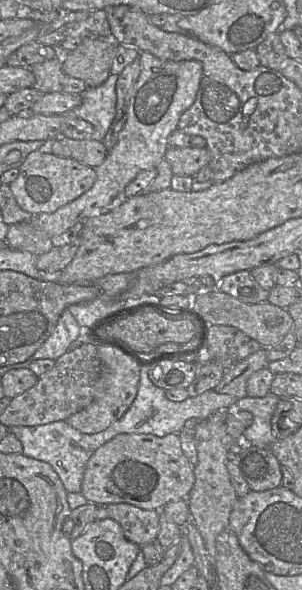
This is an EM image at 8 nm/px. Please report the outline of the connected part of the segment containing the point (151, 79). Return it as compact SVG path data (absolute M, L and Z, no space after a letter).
M147 51L140 52L139 59L141 60L142 69L141 69L140 76L139 76L139 78L134 86L134 89L132 91L132 95L131 95L130 102L129 102L128 115L127 115L125 125L118 135L118 140L117 140L116 145L113 147L113 149L110 152L108 152L107 157L104 160L104 162L99 167L97 167L95 169L96 174L97 174L97 179L96 179L95 184L93 185L93 187L89 191L87 191L86 193L84 193L83 195L81 195L79 198L75 199L74 201L59 208L55 212L42 213L42 214L39 214L36 216L36 220L37 220L39 228L41 230L43 230L44 232L46 232L46 234L50 238L64 233L65 231L69 230L70 228L72 228L73 226L75 226L78 223L83 223L83 228L84 228L84 224L88 219L94 218L95 216L100 215L100 214L104 213L105 211L108 211L110 208L112 208L114 205L116 205L119 201L121 201L124 198L125 188L127 187L127 185L130 182L132 182L135 179L135 177L141 171L151 170L151 169L155 169L155 168L157 169L159 162L165 157L165 153L169 148L170 134L175 129L178 128L178 121L179 121L181 115L183 114L184 111L186 111L194 103L194 101L196 99L197 92L199 90L199 86L200 86L200 82L201 82L201 78L203 75L203 66L202 66L201 62L199 62L197 60L182 60L182 61L162 60L162 59L157 58L156 56L152 55L151 53L149 53Z

